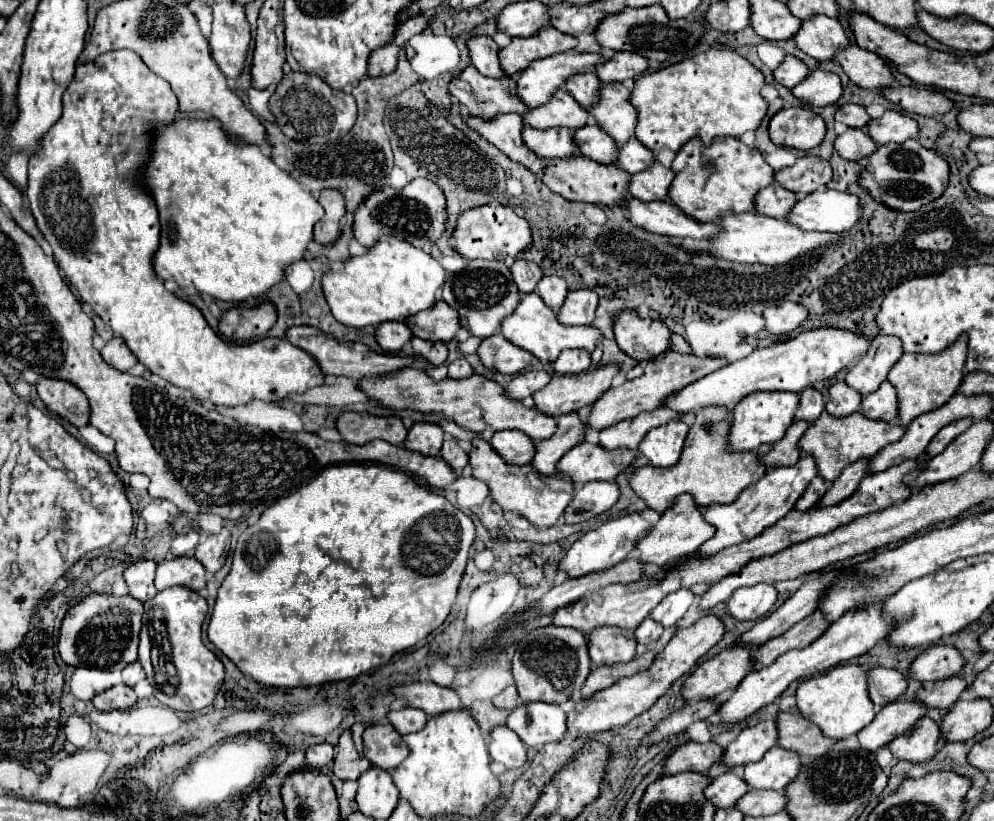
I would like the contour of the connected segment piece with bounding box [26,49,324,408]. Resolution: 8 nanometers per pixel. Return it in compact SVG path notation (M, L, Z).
M124 49L104 53L90 63L76 65L76 73L64 91L64 113L56 125L46 133L42 149L28 163L28 191L30 211L34 221L52 247L58 267L64 271L78 295L92 305L94 313L120 333L130 351L154 375L168 383L190 389L192 395L212 405L247 405L250 401L276 401L288 393L304 393L310 387L324 383L324 373L318 363L302 349L290 345L286 339L264 337L252 343L230 343L220 339L206 323L200 309L178 295L164 289L164 283L152 269L152 255L160 241L158 211L148 193L138 183L140 169L148 161L148 121L168 123L178 113L178 99L170 85L156 77L144 61Z

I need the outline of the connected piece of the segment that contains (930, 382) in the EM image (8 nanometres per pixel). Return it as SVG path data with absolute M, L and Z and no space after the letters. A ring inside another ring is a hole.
M960 335L954 345L946 347L944 351L936 355L924 355L924 353L904 353L898 363L890 369L888 381L898 391L900 401L900 423L908 425L918 415L934 411L942 407L960 387L964 379L964 363L968 353L968 335Z

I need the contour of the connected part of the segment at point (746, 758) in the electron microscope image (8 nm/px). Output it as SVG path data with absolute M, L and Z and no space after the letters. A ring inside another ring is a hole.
M762 721L758 725L746 727L728 747L724 747L722 765L734 769L738 765L754 763L764 757L764 753L776 745L776 721Z

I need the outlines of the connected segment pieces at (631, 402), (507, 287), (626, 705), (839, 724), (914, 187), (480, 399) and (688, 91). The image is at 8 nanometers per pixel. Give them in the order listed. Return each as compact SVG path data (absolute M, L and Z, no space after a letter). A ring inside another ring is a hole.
M666 351L660 357L646 361L644 363L644 375L632 381L624 381L618 387L608 389L592 407L590 417L586 419L586 423L594 429L606 429L622 419L630 419L640 415L642 411L654 411L656 407L660 407L660 401L664 401L664 397L668 397L668 393L676 393L676 389L682 389L684 385L690 385L692 381L698 381L700 377L722 369L728 361L724 361L722 357L696 357L696 355L682 355L676 351Z
M476 259L462 271L450 273L442 287L442 299L460 315L460 325L472 335L486 339L500 329L500 321L518 305L518 289L512 281L510 269L502 261Z
M704 615L692 627L678 629L678 633L658 653L658 661L654 659L650 669L638 671L630 677L622 677L616 685L602 689L600 693L592 695L588 699L576 701L574 711L570 711L566 717L568 733L574 737L578 737L582 733L590 737L590 735L598 735L598 733L620 729L620 727L628 725L634 717L638 717L640 713L650 709L670 689L670 685L678 677L682 677L686 671L690 671L696 665L696 661L724 637L724 631L726 631L724 623L716 615Z
M840 665L822 675L814 675L802 681L796 689L796 707L800 709L802 717L810 719L822 729L826 737L832 737L836 741L856 735L876 715L866 689L866 671L858 665Z
M908 139L904 143L880 145L876 153L864 159L860 187L866 189L874 201L888 205L890 209L916 211L944 193L948 185L948 171L948 163L942 157L930 149L924 149L916 139Z
M406 367L406 369L396 371L394 375L360 379L358 387L362 391L366 391L370 397L378 399L382 405L388 405L392 409L414 409L414 411L422 411L422 413L440 411L440 413L452 417L458 425L462 425L470 431L476 431L476 433L484 431L484 429L492 429L492 431L518 429L534 441L548 439L548 437L552 437L552 433L556 433L556 419L552 415L546 415L536 407L526 407L522 401L508 397L504 393L502 385L498 385L496 381L482 377L482 375L472 375L466 379L446 377L442 381L436 381L420 369Z
M710 49L680 63L668 65L656 73L644 73L640 75L640 79L634 81L634 89L630 95L630 103L638 111L636 139L640 139L642 145L648 149L668 147L672 151L678 151L692 137L700 137L708 145L718 135L740 137L746 131L756 131L768 107L768 103L760 97L762 87L762 73L748 59L730 49Z

